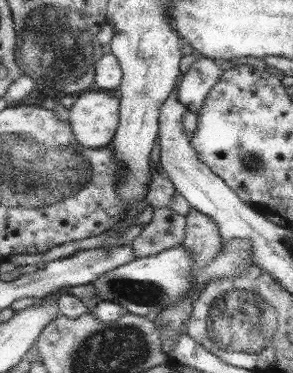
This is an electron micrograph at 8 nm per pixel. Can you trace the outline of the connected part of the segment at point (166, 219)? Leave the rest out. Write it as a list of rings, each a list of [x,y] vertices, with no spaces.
[[[155,208],[150,224],[129,245],[134,258],[145,258],[181,245],[186,237],[186,218],[171,208]]]

